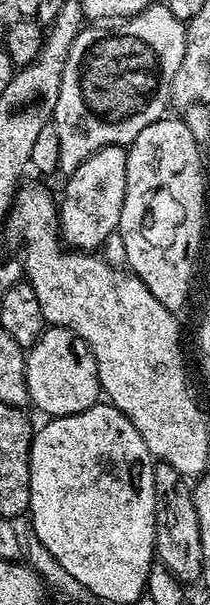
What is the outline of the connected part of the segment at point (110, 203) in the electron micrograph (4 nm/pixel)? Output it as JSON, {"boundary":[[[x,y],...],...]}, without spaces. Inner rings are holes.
{"boundary":[[[124,146],[99,149],[66,179],[65,196],[59,199],[59,234],[70,248],[89,253],[120,228],[123,197],[129,192],[128,150]]]}

